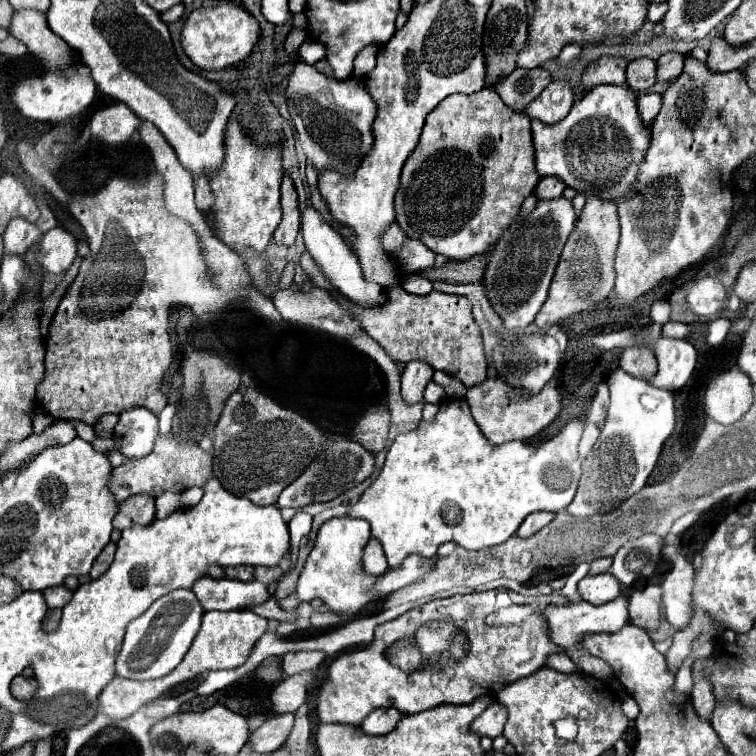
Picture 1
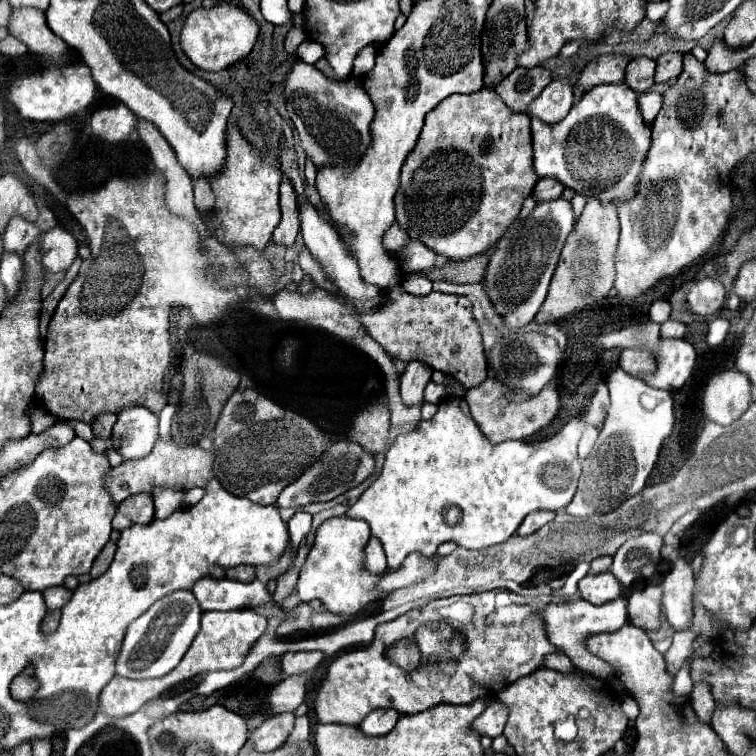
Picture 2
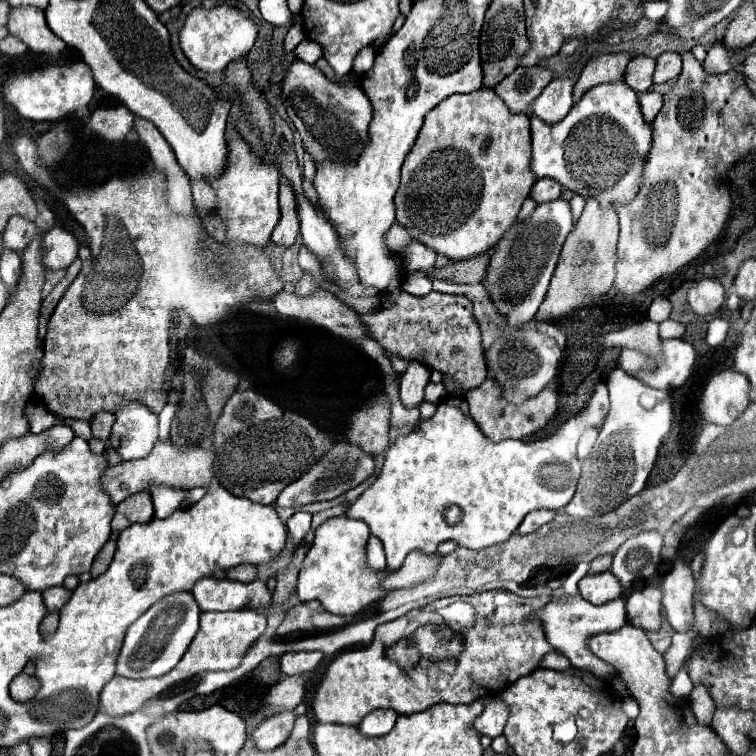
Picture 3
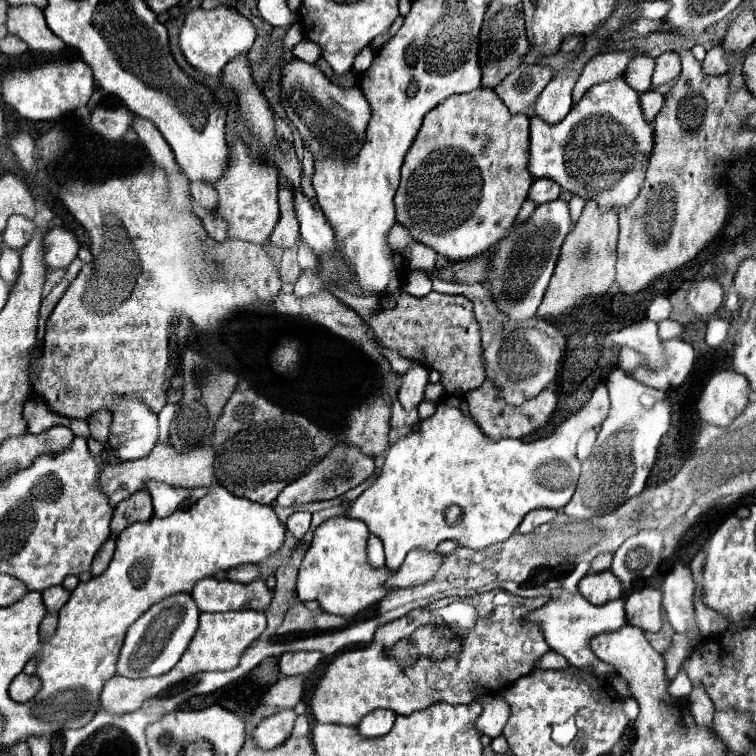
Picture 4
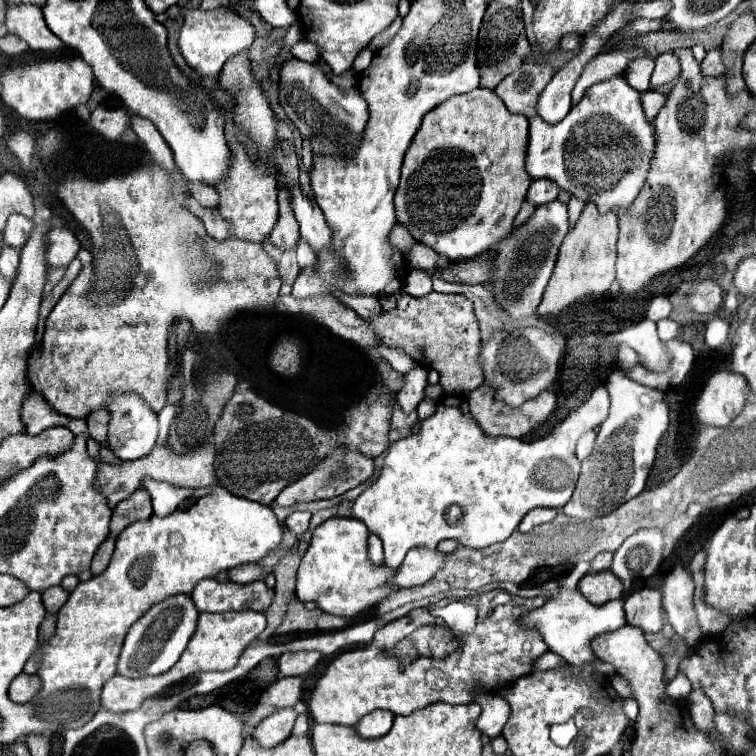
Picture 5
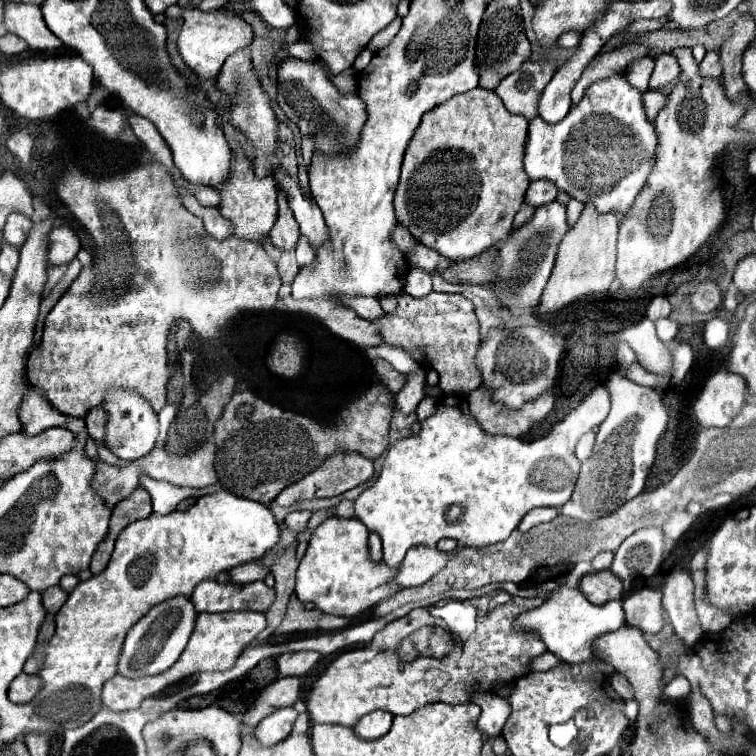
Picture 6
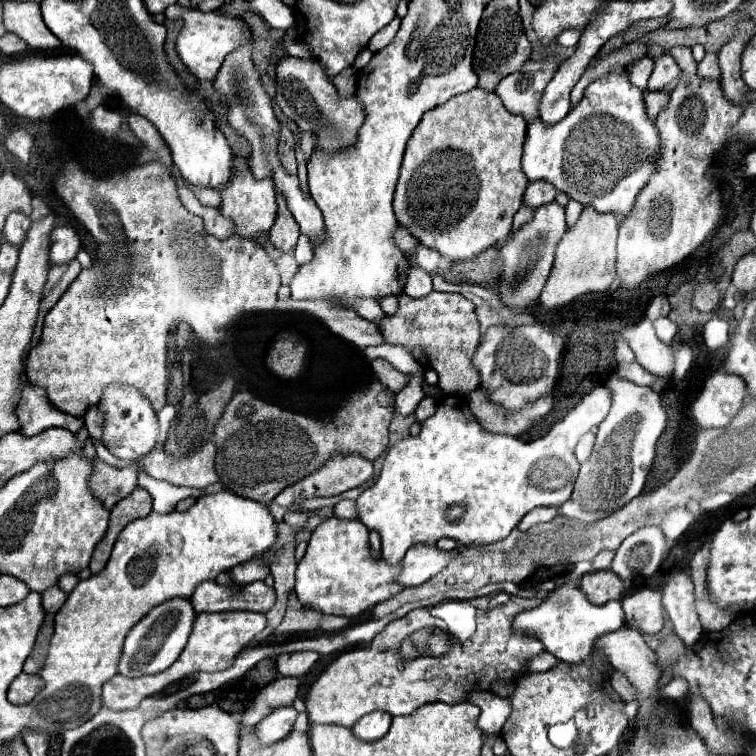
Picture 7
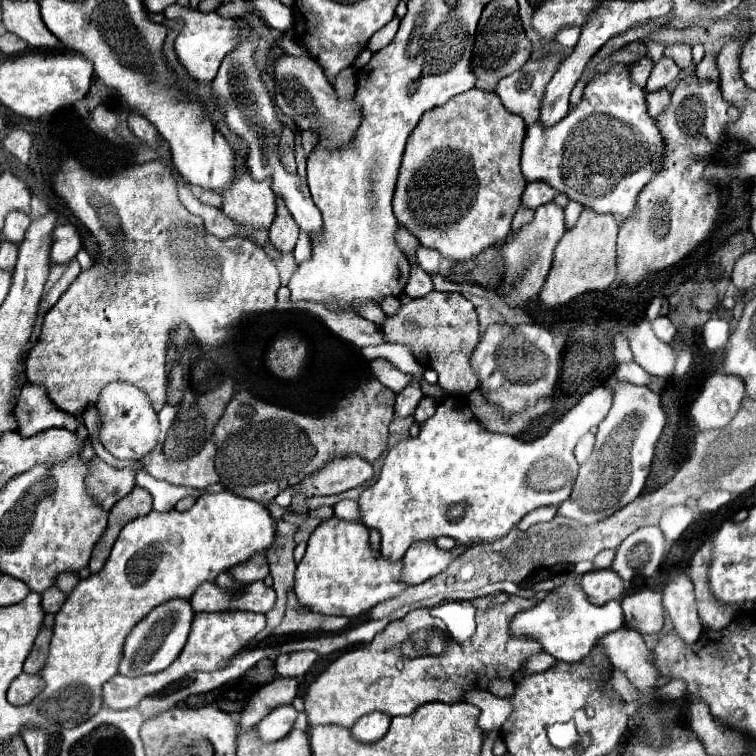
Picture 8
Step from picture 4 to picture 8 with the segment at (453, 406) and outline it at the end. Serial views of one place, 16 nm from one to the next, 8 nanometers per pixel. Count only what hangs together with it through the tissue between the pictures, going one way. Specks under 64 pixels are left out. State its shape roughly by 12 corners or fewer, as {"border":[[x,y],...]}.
{"border":[[596,386],[534,442],[446,396],[362,492],[382,556],[504,538],[560,506]]}

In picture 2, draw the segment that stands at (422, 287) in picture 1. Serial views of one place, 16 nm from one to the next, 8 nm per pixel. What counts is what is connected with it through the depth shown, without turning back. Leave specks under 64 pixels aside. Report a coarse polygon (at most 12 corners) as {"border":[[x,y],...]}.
{"border":[[410,274],[402,288],[424,296],[432,292],[432,282],[424,274]]}

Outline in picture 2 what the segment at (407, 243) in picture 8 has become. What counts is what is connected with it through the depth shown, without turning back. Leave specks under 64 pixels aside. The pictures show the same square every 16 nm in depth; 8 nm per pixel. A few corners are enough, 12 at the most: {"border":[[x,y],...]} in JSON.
{"border":[[394,222],[384,232],[384,248],[394,254],[408,242],[406,232]]}

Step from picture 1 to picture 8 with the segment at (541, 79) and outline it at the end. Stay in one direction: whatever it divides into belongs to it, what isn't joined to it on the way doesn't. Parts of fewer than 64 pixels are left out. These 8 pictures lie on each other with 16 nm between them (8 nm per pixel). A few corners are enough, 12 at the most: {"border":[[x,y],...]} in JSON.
{"border":[[560,56],[528,60],[498,82],[504,108],[538,120]]}

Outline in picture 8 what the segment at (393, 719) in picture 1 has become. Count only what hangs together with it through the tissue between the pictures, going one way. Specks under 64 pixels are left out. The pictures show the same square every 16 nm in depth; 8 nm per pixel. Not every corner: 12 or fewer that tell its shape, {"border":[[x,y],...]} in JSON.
{"border":[[370,712],[352,726],[360,742],[378,742],[388,732],[384,712]]}

